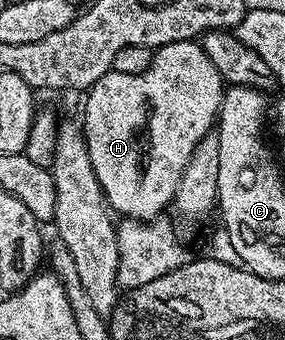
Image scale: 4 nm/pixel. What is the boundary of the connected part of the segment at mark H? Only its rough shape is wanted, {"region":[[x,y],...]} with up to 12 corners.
{"region":[[198,41],[101,76],[81,125],[107,205],[158,218],[225,83]]}

